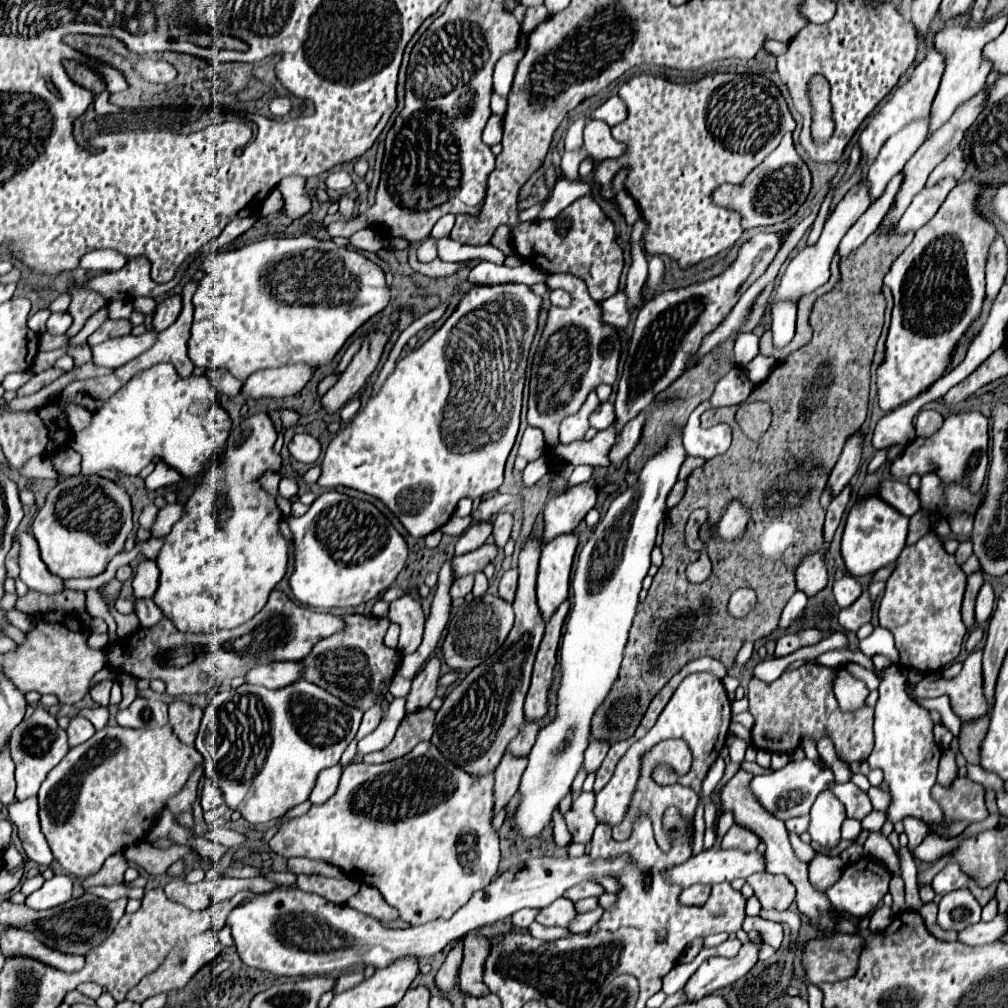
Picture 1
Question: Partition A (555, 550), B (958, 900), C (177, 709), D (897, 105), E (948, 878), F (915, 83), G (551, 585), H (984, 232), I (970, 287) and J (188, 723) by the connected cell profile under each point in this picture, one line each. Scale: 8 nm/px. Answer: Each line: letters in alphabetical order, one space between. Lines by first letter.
A G
B
C J
D F
E
H I

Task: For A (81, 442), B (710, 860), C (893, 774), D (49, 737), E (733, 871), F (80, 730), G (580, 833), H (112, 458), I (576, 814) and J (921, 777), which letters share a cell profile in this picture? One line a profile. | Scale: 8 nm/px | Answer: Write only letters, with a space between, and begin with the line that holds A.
A H
B E
C J
D
F
G I

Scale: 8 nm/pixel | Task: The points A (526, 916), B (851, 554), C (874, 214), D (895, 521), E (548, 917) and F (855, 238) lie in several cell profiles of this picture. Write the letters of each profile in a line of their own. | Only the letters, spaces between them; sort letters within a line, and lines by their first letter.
A
B D
C F
E

